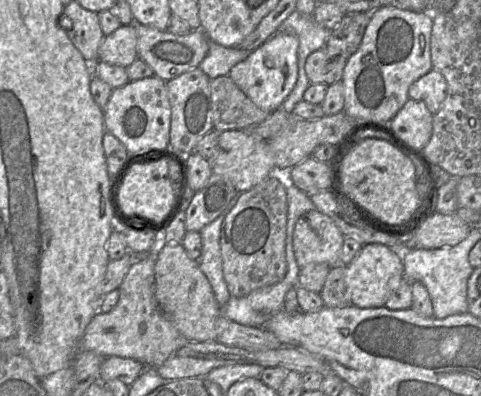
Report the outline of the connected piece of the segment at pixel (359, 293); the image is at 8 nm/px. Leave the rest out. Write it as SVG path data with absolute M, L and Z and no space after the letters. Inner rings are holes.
M380 243L365 244L345 266L345 285L351 304L360 308L385 307L390 294L396 290L404 277L402 254Z

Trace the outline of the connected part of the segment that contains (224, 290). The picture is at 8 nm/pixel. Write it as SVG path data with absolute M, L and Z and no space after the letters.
M240 193L228 203L224 211L214 221L199 231L202 240L202 249L197 261L200 269L209 280L215 298L221 307L229 301L231 295L223 275L220 231L225 216L235 206L239 195Z

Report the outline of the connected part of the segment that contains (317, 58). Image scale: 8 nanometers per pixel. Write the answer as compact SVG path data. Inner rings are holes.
M323 47L307 57L305 72L311 84L332 85L341 81L346 63L346 58L331 55Z

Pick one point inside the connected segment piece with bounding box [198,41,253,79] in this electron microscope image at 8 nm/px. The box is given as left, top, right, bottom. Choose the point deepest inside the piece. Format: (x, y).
(219, 60)

